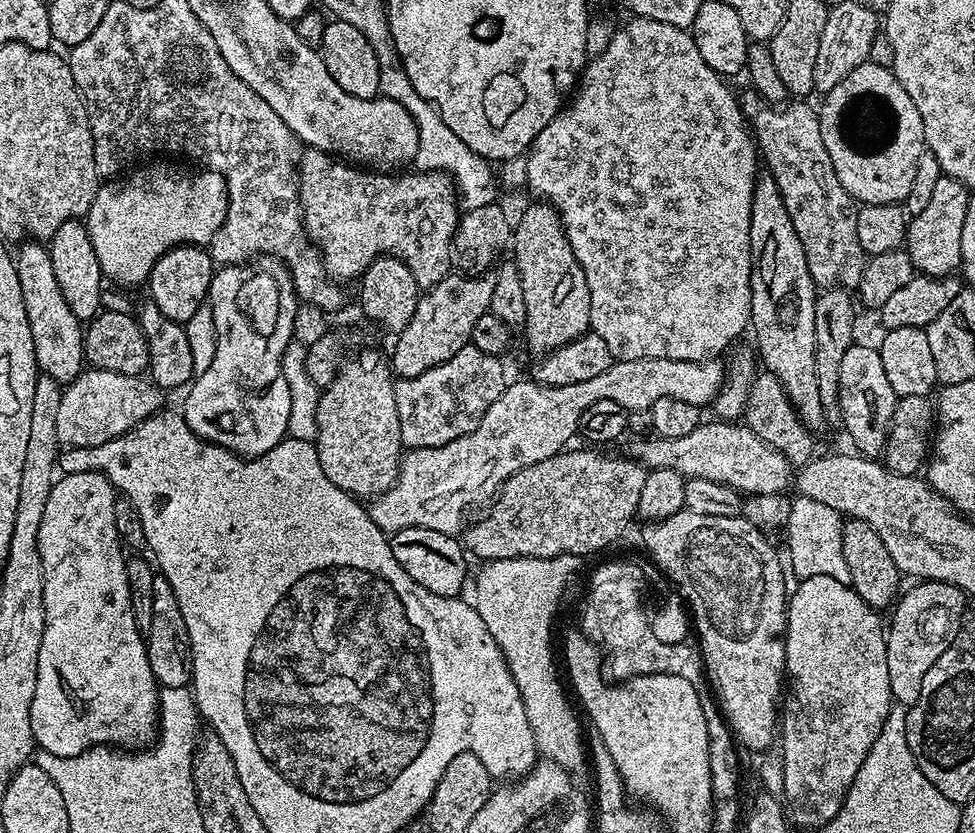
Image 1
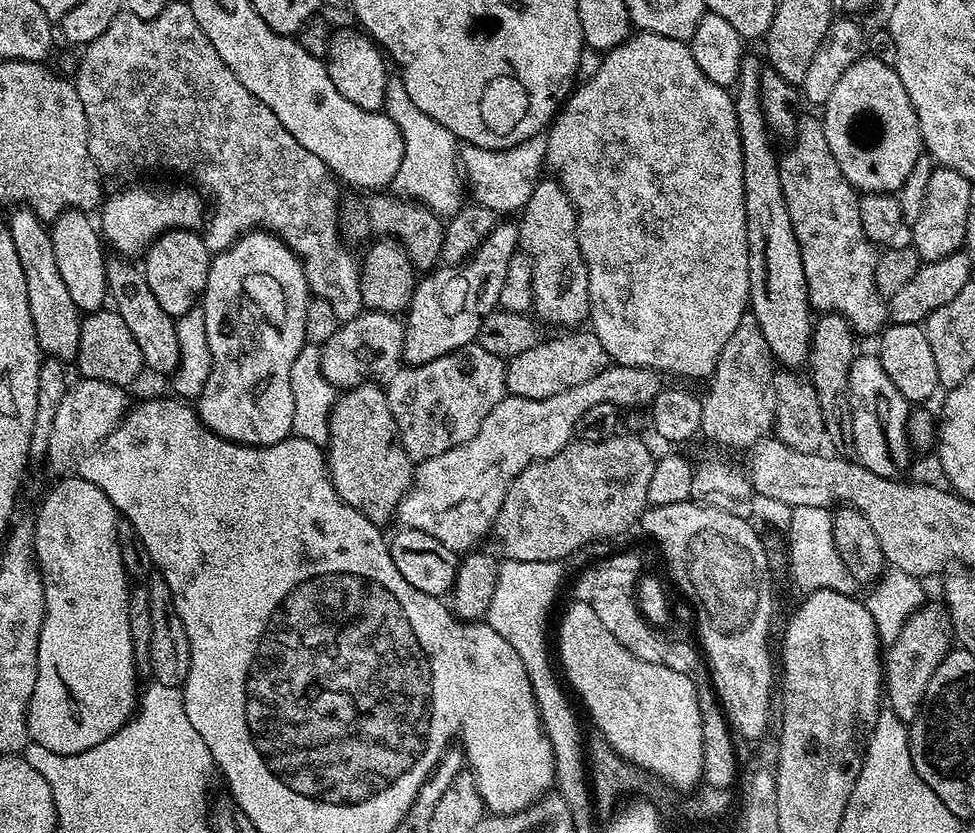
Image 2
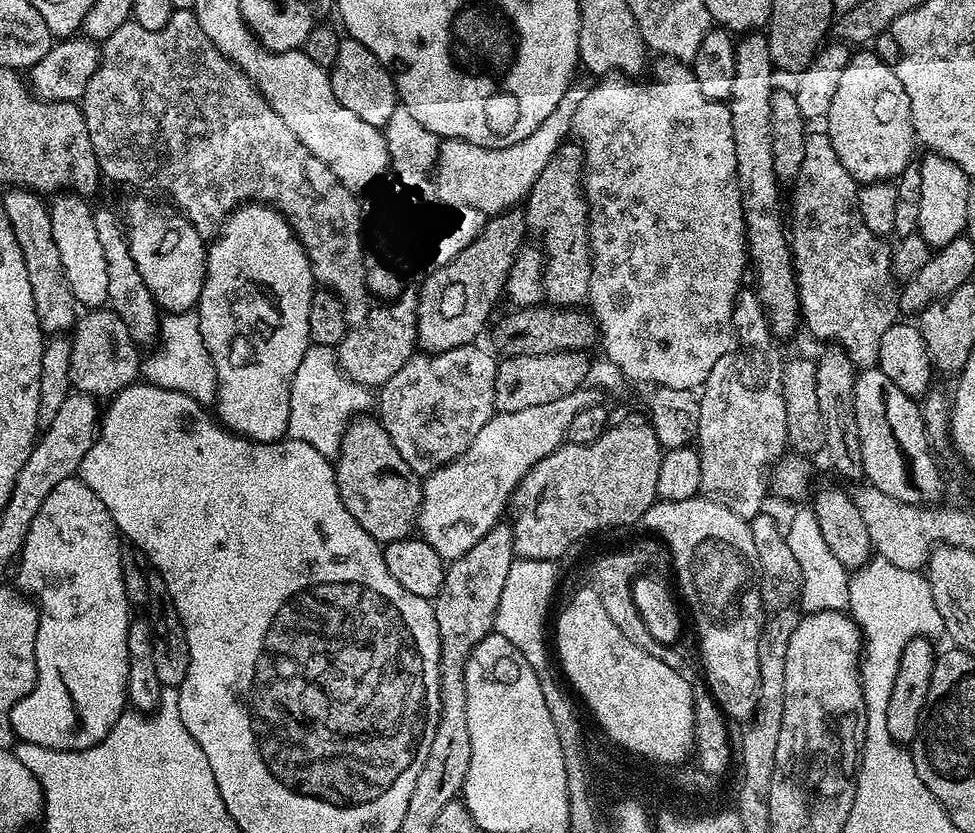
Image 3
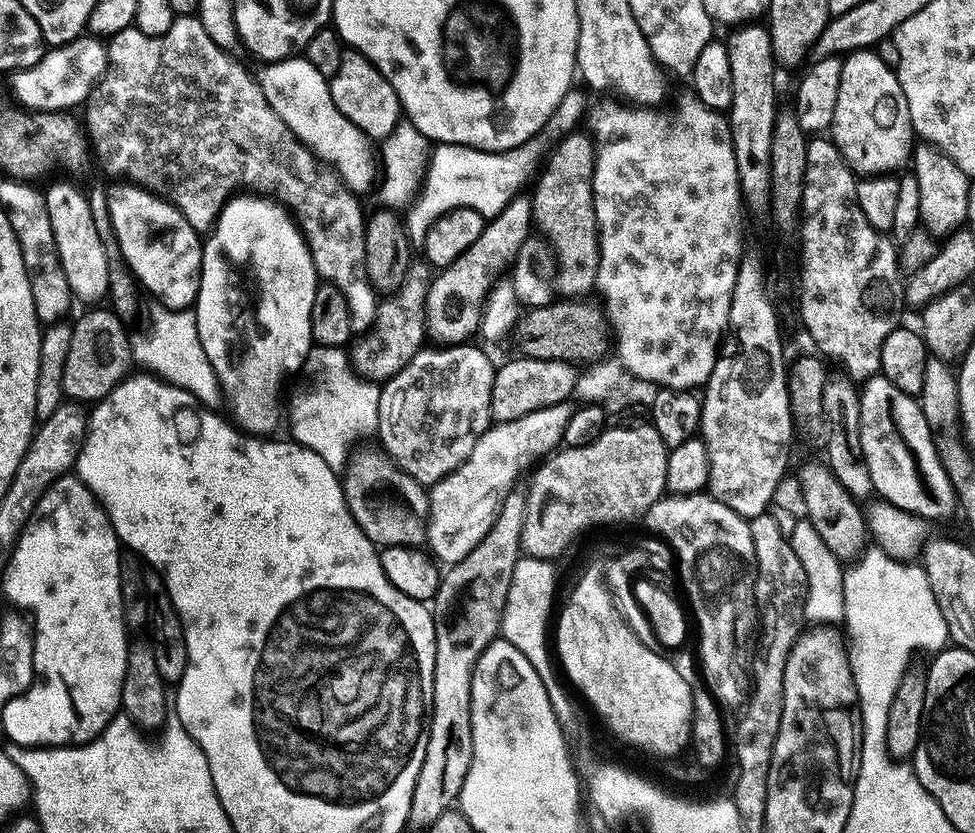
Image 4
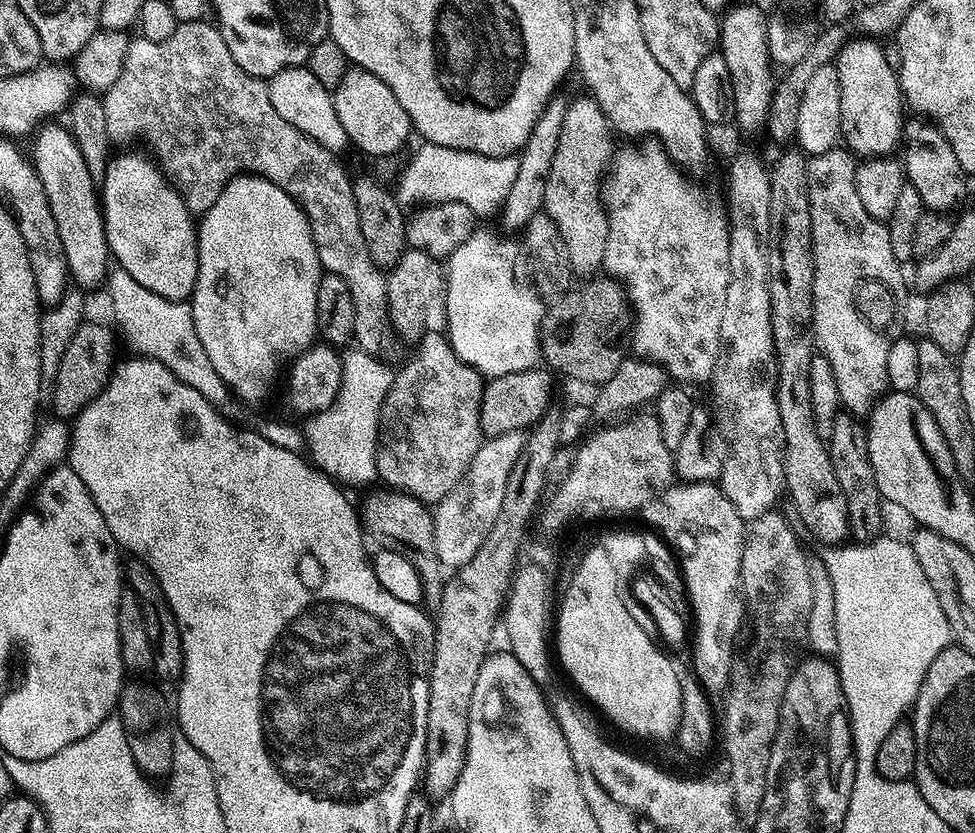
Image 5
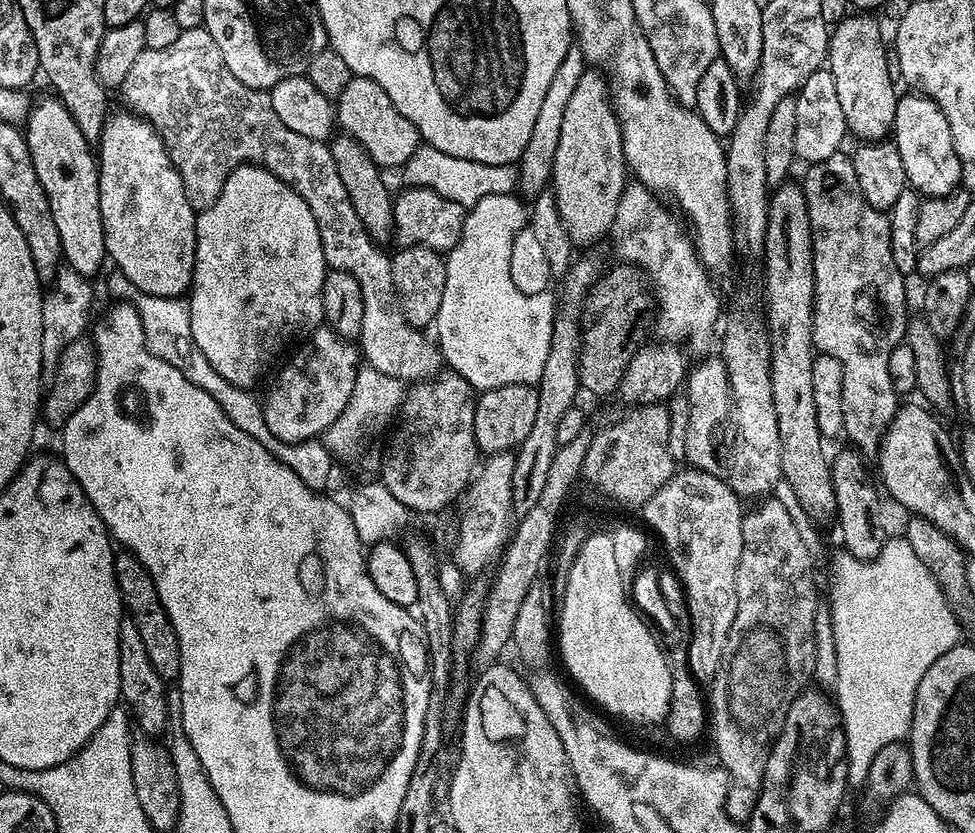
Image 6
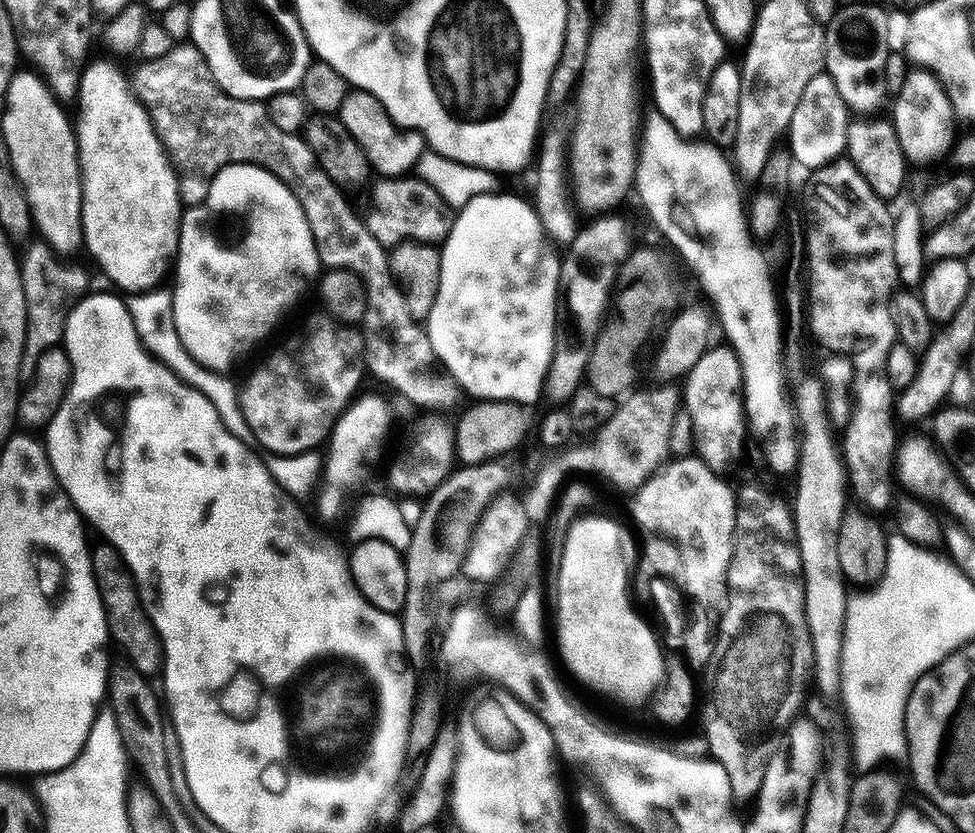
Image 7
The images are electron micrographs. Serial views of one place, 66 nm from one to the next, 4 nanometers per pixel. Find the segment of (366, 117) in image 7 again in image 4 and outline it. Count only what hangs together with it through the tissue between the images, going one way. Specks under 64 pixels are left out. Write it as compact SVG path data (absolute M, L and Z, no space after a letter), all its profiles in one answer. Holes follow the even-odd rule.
M345 51L341 58L341 66L329 79L330 98L334 98L334 106L358 126L373 142L383 142L395 130L402 120L402 109L398 94L394 94L394 86L382 78L382 74L360 52Z

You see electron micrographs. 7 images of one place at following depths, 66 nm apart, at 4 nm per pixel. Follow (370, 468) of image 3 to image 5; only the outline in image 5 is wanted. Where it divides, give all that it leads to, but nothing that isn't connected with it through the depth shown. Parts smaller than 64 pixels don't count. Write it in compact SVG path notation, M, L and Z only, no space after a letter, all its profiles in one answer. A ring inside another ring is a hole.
M383 491L374 493L365 502L364 512L362 508L363 527L367 531L369 528L378 539L384 540L380 542L387 542L389 545L395 546L401 554L410 558L414 570L418 570L418 574L422 578L423 603L429 609L436 610L444 593L446 569L444 563L438 558L438 550L434 542L433 513L430 511L429 505L415 500L412 496L407 496L405 492Z

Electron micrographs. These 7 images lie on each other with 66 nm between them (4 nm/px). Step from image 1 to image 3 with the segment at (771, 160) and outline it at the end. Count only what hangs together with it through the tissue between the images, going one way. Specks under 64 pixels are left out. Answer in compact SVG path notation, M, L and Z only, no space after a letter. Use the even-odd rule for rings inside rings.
M813 131L806 138L806 158L802 162L802 170L798 170L794 187L796 189L792 192L793 224L790 224L790 243L796 270L796 285L800 291L800 314L803 327L805 329L808 327L818 339L828 340L824 342L831 342L833 345L843 348L857 369L863 370L873 367L878 358L878 345L882 342L882 334L886 334L886 330L890 330L890 326L897 324L898 317L901 315L898 284L892 275L892 248L888 244L889 241L875 236L867 228L866 222L862 222L862 214L858 210L858 182L848 173L846 166L842 166L838 154L834 154L834 146L830 142L830 138L823 131Z

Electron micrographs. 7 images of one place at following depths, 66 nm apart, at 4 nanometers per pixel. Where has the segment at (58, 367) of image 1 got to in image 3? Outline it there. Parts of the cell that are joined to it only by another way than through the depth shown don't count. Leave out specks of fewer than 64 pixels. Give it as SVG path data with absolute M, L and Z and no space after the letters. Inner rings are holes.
M12 188L4 196L2 210L14 230L14 238L18 242L18 250L22 250L22 262L26 262L26 278L30 278L30 294L34 294L34 314L38 314L40 328L45 334L68 334L78 319L78 305L70 286L66 282L66 274L62 270L62 257L58 254L58 246L54 243L54 230L50 226L49 205L44 204L39 195L22 188Z

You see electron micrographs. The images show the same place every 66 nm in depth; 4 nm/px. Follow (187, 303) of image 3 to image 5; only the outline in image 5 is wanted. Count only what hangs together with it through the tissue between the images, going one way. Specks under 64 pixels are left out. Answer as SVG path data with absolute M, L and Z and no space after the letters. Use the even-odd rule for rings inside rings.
M124 152L108 161L102 187L108 251L111 259L124 268L138 286L146 286L146 290L167 300L187 301L200 273L198 228L192 225L193 213L184 205L180 193L169 184L159 167L144 156Z

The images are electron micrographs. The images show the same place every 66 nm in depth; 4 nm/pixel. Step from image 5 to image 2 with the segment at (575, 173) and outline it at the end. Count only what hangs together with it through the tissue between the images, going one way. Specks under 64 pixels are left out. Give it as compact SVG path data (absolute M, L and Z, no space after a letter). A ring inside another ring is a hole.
M540 178L534 186L533 194L524 208L518 212L520 230L520 248L532 260L532 285L534 286L534 302L532 307L535 315L548 324L565 324L568 330L589 319L588 315L588 267L582 258L582 250L576 237L576 207L564 193L564 187L555 178Z

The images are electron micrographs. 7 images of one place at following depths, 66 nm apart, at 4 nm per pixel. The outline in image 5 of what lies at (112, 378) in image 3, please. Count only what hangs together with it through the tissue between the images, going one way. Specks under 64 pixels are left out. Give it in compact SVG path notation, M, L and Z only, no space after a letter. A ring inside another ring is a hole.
M91 320L85 321L74 334L62 358L59 360L58 374L50 389L53 415L57 419L70 420L101 393L108 384L115 365L114 336L111 330Z

